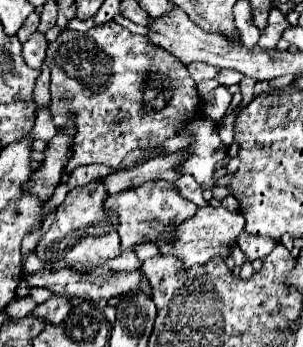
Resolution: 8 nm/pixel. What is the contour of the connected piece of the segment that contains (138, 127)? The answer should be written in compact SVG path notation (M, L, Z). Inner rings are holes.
M109 21L105 25L95 25L91 27L87 33L79 33L79 31L71 31L71 29L63 29L59 33L59 37L55 41L49 43L47 47L47 59L45 63L51 69L51 117L57 129L63 129L63 125L69 121L69 117L75 119L75 127L77 133L73 140L73 157L66 166L65 171L71 173L73 169L81 167L81 165L91 165L91 163L101 163L107 167L121 167L121 161L125 159L125 155L129 151L133 151L135 147L149 147L155 149L159 147L165 139L181 135L181 133L191 133L195 135L195 143L187 149L189 157L185 163L181 163L181 173L189 173L195 177L195 181L205 187L205 189L213 189L215 185L215 169L217 165L225 159L227 151L221 145L219 139L219 123L213 119L207 119L201 113L201 97L197 93L195 81L189 77L187 67L177 59L171 57L171 53L167 53L165 49L159 49L155 45L151 45L147 41L147 37L143 35L133 35L131 31L123 29L121 25ZM149 73L161 73L171 77L173 87L167 89L165 97L167 97L167 107L161 111L145 111L141 105L141 87L147 83L147 75ZM123 113L123 121L119 125L113 127L115 117Z

